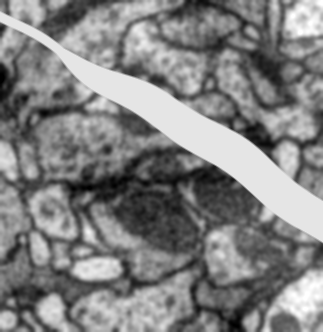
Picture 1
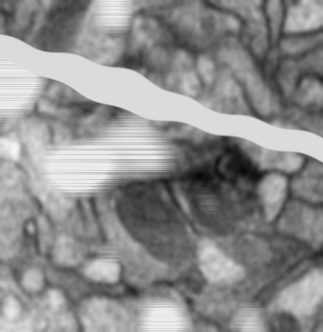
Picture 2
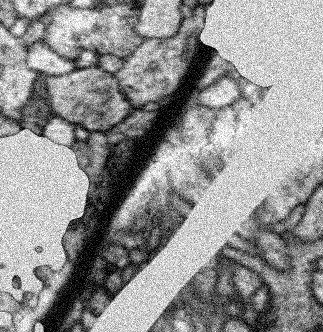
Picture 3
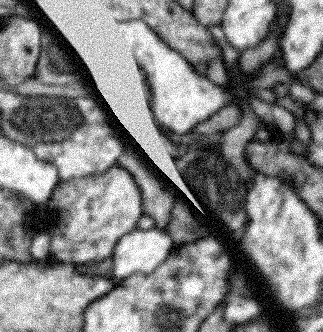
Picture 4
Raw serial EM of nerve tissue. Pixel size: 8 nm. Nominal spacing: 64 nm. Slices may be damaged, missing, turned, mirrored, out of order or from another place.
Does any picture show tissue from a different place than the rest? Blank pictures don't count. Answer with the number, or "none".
none

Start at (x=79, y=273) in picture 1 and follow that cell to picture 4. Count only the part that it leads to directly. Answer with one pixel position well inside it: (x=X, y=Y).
(x=146, y=251)

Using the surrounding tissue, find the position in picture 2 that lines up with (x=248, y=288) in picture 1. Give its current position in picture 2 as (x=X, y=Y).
(x=247, y=295)

